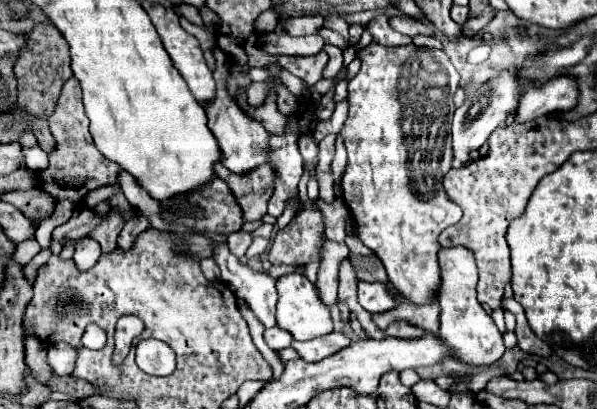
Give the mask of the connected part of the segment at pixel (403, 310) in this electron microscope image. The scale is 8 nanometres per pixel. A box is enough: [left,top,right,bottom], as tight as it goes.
[374,302,440,334]

